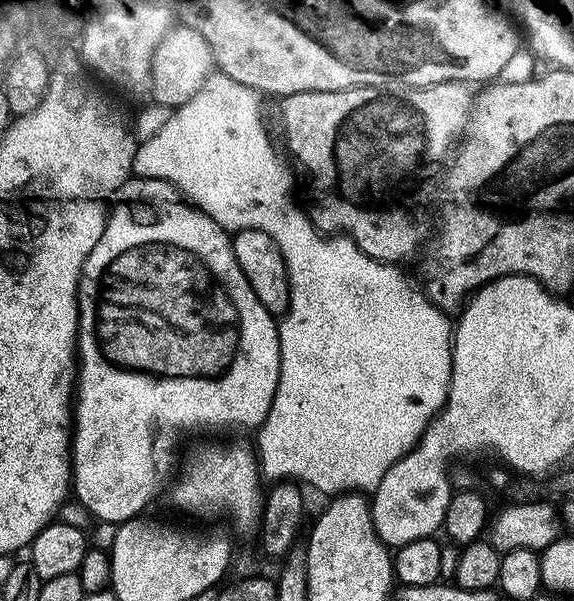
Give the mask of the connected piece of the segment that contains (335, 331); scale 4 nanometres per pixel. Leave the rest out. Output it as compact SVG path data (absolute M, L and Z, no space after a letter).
M213 74L208 77L186 103L180 105L166 126L162 127L156 137L136 149L136 157L132 163L133 173L137 177L146 180L165 180L174 185L176 191L183 194L201 212L206 213L211 220L218 222L225 230L239 230L249 228L265 232L280 248L282 258L288 267L288 310L279 321L280 330L280 377L274 394L274 402L268 411L268 417L260 425L255 433L256 444L254 451L258 457L260 471L263 479L268 482L299 482L301 485L309 484L320 492L327 494L343 494L355 492L368 494L375 490L382 482L386 470L394 466L394 462L402 459L407 452L412 451L420 440L420 436L428 429L428 424L436 416L436 413L444 407L448 397L448 383L452 373L452 333L453 325L449 317L441 312L423 291L414 289L408 285L408 280L399 271L395 264L389 264L383 260L370 258L361 248L343 234L332 234L325 238L317 232L311 219L292 201L292 176L284 169L284 164L276 160L276 150L272 146L272 140L264 129L264 116L260 113L261 97L252 89L234 82L226 75Z

